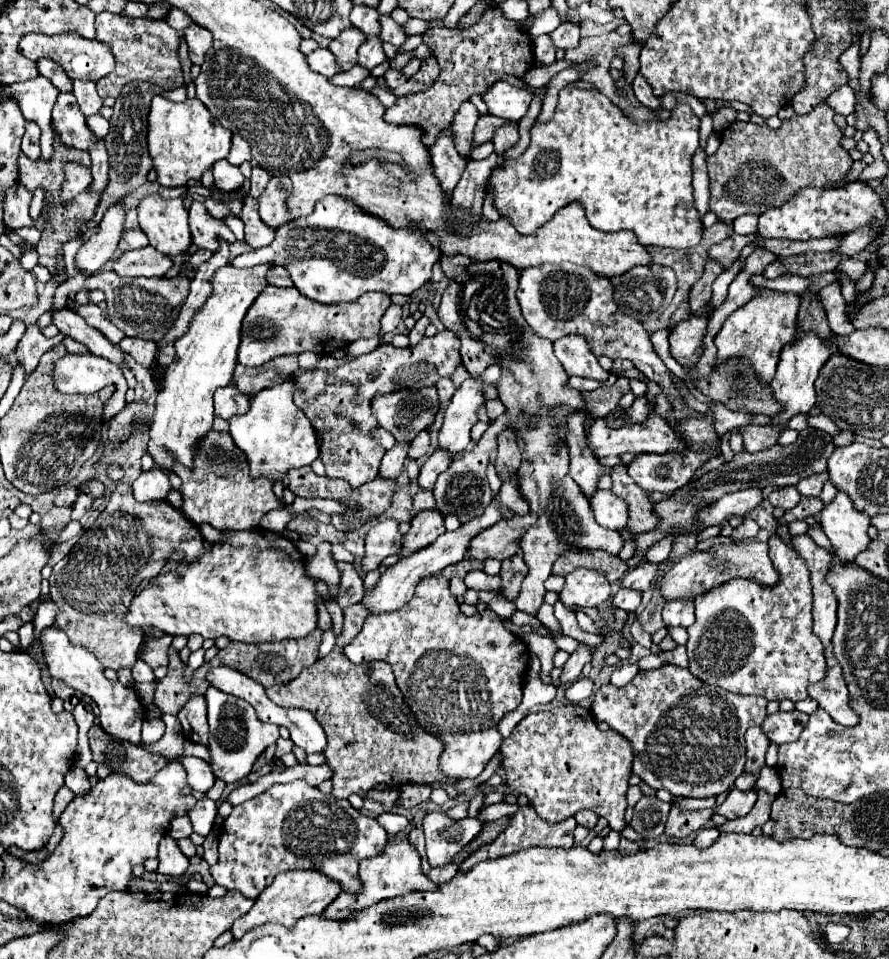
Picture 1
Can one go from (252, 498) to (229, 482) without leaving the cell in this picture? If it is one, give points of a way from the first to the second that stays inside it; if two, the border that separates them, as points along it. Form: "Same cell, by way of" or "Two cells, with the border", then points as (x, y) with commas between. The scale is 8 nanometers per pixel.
Same cell, by way of (238, 491)

